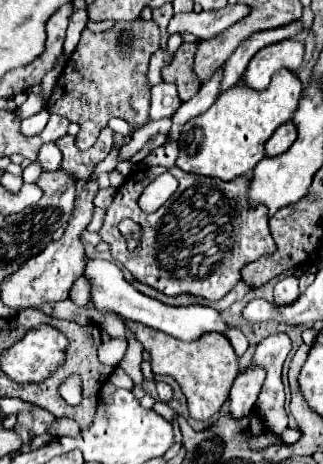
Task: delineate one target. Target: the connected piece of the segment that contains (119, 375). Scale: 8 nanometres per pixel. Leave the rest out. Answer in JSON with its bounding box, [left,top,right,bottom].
[108,368,134,390]

